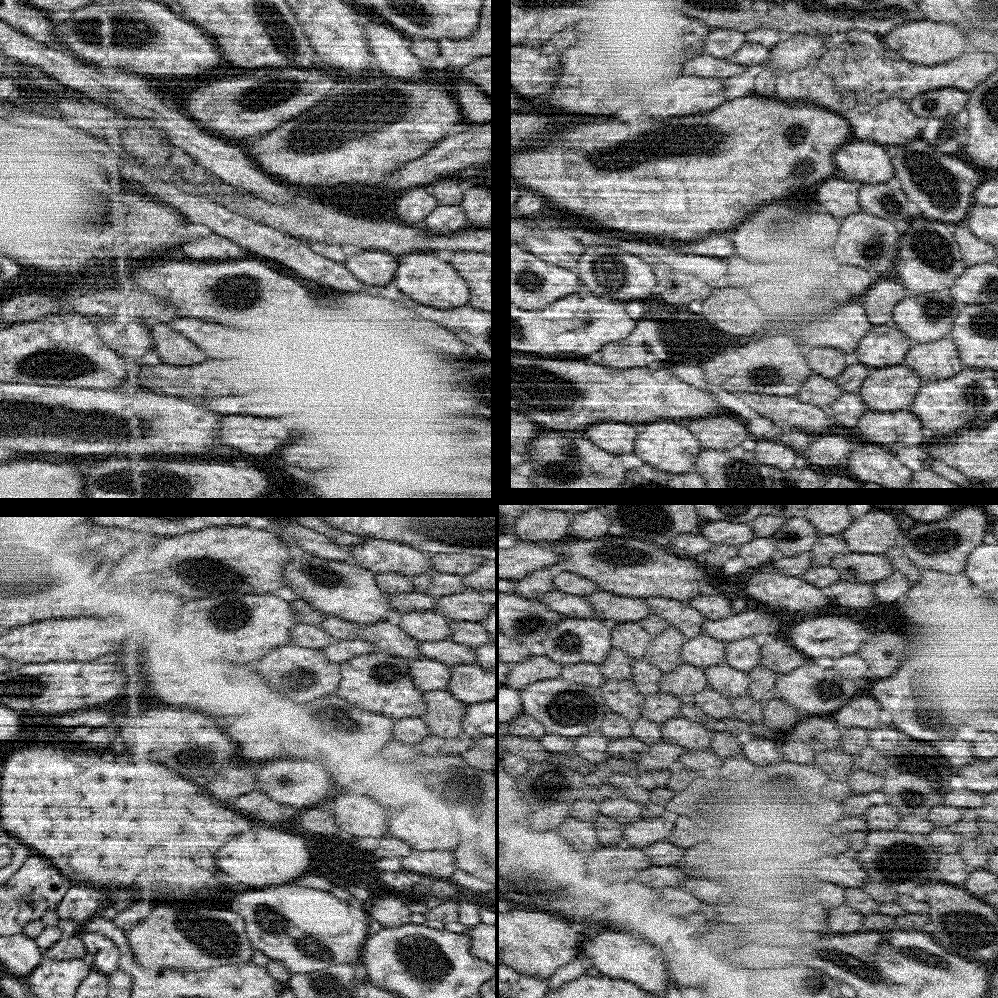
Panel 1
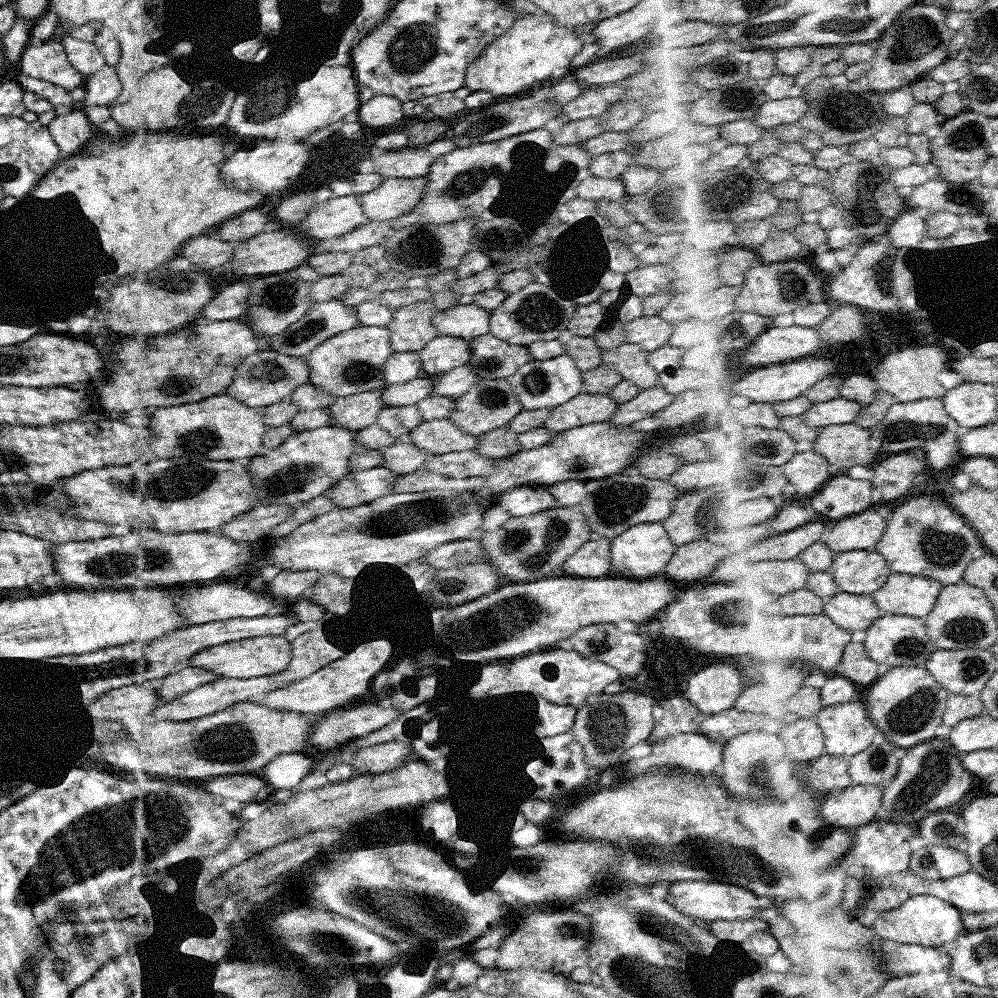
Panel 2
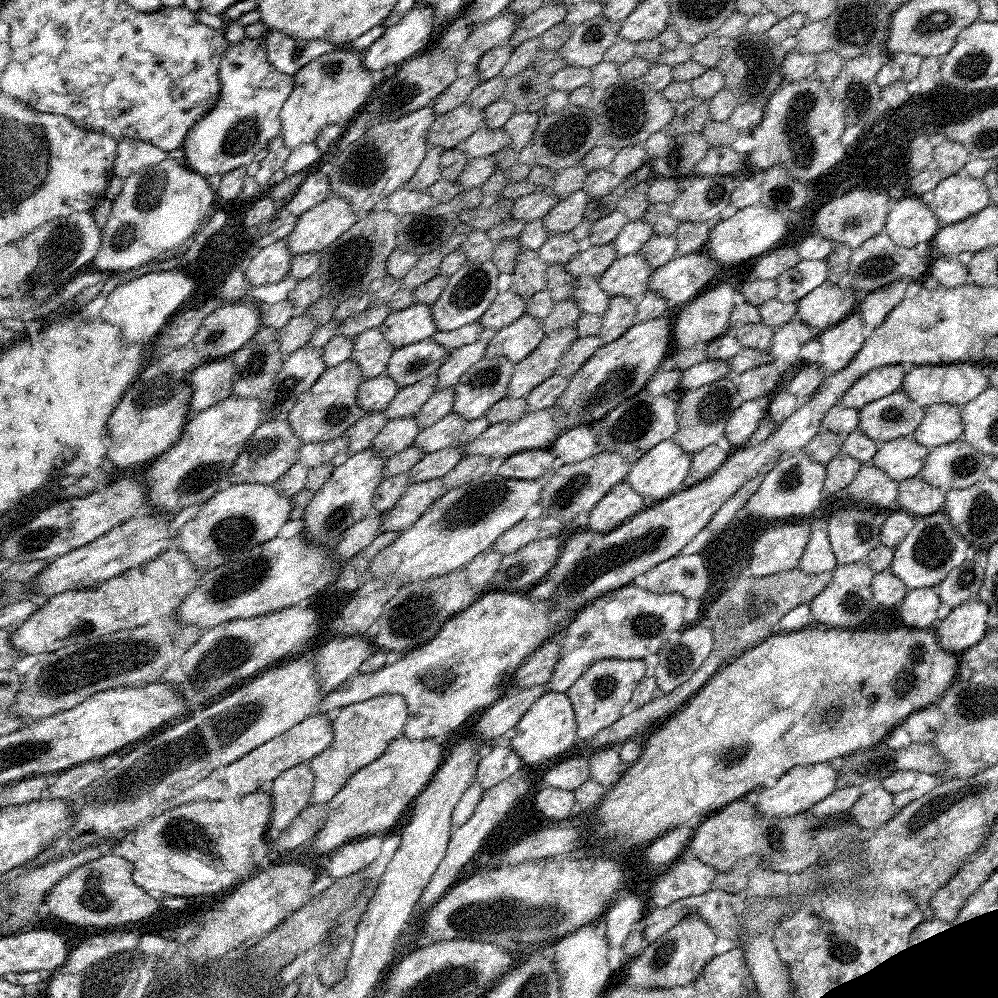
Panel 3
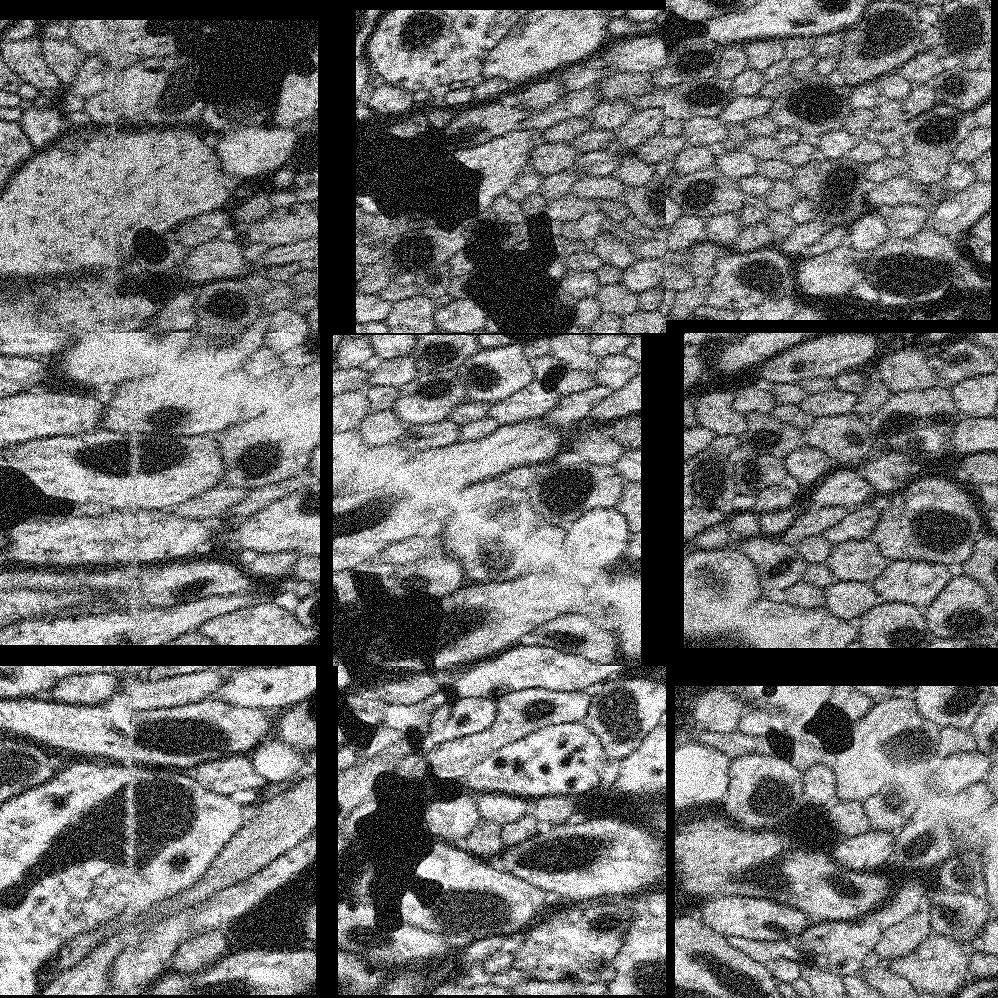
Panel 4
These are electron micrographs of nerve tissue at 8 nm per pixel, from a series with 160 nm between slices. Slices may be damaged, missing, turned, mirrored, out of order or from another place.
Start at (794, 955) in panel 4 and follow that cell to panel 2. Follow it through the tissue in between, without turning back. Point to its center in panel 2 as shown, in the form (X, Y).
(735, 931)

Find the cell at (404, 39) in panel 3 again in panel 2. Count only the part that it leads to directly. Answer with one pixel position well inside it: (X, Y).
(616, 32)

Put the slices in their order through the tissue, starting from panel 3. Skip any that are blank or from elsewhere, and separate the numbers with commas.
3, 1, 2, 4

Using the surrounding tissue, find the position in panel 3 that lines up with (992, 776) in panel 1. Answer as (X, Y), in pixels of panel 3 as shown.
(807, 43)

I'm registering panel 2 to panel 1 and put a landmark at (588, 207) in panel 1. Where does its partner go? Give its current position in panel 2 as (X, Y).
(588, 793)

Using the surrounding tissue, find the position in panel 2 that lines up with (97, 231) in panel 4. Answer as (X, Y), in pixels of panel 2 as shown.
(123, 227)

